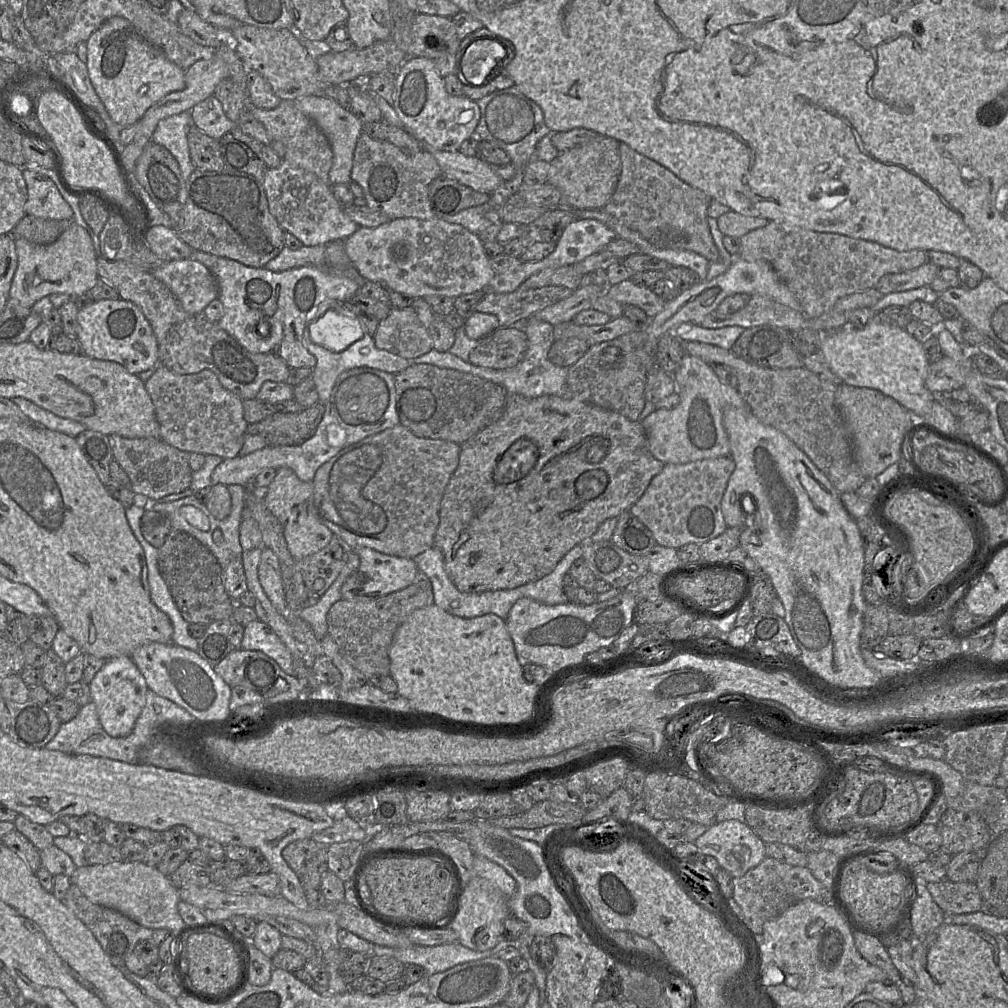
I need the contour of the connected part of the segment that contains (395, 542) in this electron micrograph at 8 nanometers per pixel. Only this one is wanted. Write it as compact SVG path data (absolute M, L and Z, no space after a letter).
M398 424L340 450L322 464L312 481L314 506L320 521L355 551L368 547L378 552L414 558L434 545L440 505L459 461L460 445L441 439L419 438Z

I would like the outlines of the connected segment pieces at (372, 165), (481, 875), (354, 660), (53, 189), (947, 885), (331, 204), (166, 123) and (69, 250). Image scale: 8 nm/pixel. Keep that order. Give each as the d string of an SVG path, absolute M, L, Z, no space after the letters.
M364 132L357 140L351 180L361 186L366 206L391 219L432 220L435 218L428 194L431 182L441 174L442 171L436 159L425 149L409 155L388 140L375 140Z
M474 854L473 877L465 885L460 909L452 929L458 935L458 942L475 951L487 951L499 943L504 920L511 915L508 900L516 890L516 881L500 865L482 855Z
M418 571L415 580L408 587L373 600L337 601L327 614L328 634L334 639L342 656L368 679L374 675L390 675L389 649L399 626L417 609L434 604L432 582L423 572Z
M28 169L23 170L23 177L28 192L24 205L26 215L55 220L74 219L71 206L49 177Z
M928 882L926 888L946 916L981 911L984 903L974 882Z
M282 160L277 168L267 169L263 180L270 213L283 231L293 234L304 246L326 245L332 241L344 241L359 228L345 213L344 206L336 199L331 186L324 184L315 174Z
M182 112L160 120L151 138L153 143L165 147L174 156L186 182L195 170L187 140L191 125L190 112Z
M73 223L51 244L40 245L32 243L25 238L15 238L15 246L18 266L12 279L9 299L17 300L23 307L31 308L38 300L53 293L63 293L77 297L89 292L99 279L97 271L98 255L94 250L92 240L87 231L76 223Z

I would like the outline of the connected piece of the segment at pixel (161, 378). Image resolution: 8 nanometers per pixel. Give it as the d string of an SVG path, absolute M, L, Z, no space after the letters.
M158 366L145 387L155 408L163 442L190 454L216 455L222 459L239 455L248 427L243 400L225 389L213 372L181 375Z

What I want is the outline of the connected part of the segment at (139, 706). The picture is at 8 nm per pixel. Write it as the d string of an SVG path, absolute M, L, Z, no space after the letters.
M129 656L107 659L89 683L91 701L94 702L99 721L112 737L128 736L146 703L148 690L145 678Z

